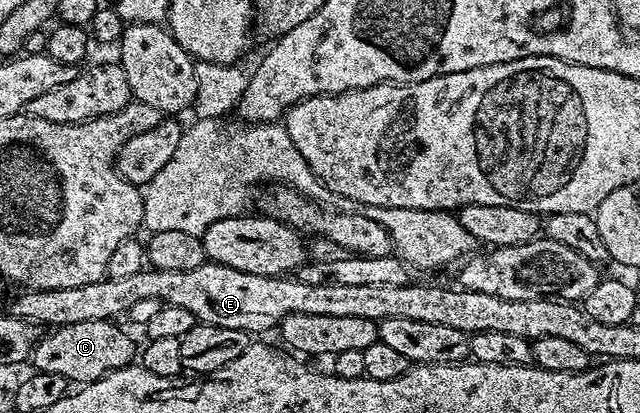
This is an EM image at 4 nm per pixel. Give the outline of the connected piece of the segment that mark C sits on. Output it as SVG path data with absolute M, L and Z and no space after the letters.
M87 320L51 329L46 332L50 334L43 333L35 343L32 363L37 372L52 372L56 376L64 376L70 384L85 384L103 378L113 370L131 365L136 358L133 340L118 324L114 320Z

